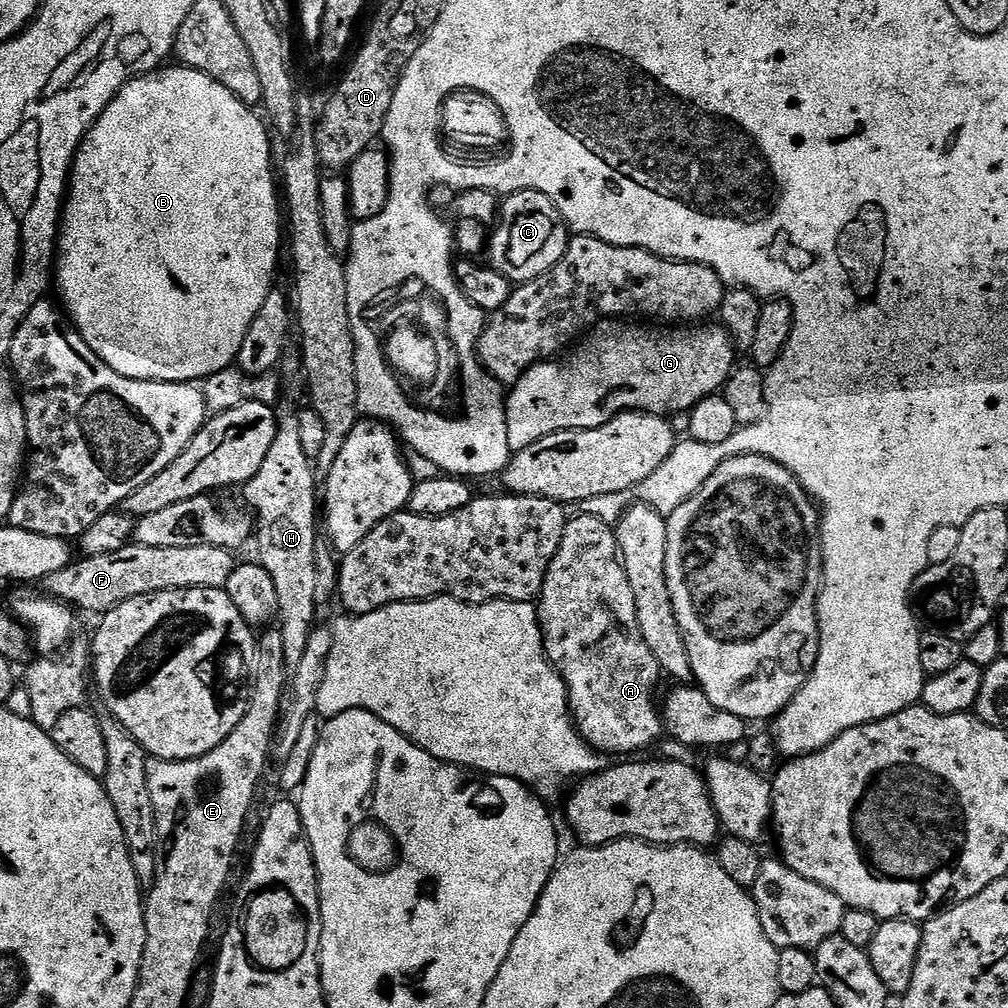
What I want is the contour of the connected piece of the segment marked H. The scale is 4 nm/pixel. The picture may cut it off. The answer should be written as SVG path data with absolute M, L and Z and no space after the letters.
M281 419L276 429L274 446L270 446L270 454L262 461L258 474L250 478L243 485L244 500L253 508L254 513L254 545L260 551L258 563L264 567L267 574L274 580L275 593L278 594L278 631L282 660L289 669L295 670L306 654L310 634L317 627L316 611L318 605L314 594L316 592L316 524L318 528L318 484L316 488L317 469L314 467L313 457L306 454L302 448L302 434L300 433L299 419Z

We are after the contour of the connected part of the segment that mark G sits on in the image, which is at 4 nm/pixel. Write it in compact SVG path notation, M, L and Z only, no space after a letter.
M623 319L601 320L575 345L576 353L573 356L565 355L564 361L553 358L525 368L506 396L508 441L513 453L534 446L534 442L550 434L570 432L577 428L597 428L621 416L623 412L684 414L707 396L717 395L737 367L738 349L723 327L700 327L704 326L689 327L692 329L687 332L684 326L645 326Z

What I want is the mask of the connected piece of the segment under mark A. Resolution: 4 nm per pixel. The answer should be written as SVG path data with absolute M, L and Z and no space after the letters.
M573 515L564 528L562 534L562 546L558 546L558 554L550 562L546 570L544 585L538 597L538 615L540 618L540 629L544 635L544 653L548 655L548 661L552 667L560 673L564 679L564 685L568 688L568 704L571 708L572 718L576 729L583 737L589 747L609 757L628 758L631 752L640 752L648 748L661 735L665 735L666 729L662 719L661 709L658 707L658 696L656 700L656 687L660 684L662 673L658 658L650 654L650 646L646 646L646 638L642 638L642 630L638 626L638 610L634 607L634 590L630 590L630 578L626 578L624 563L620 560L620 547L616 541L616 533L613 525L607 524L597 516Z

